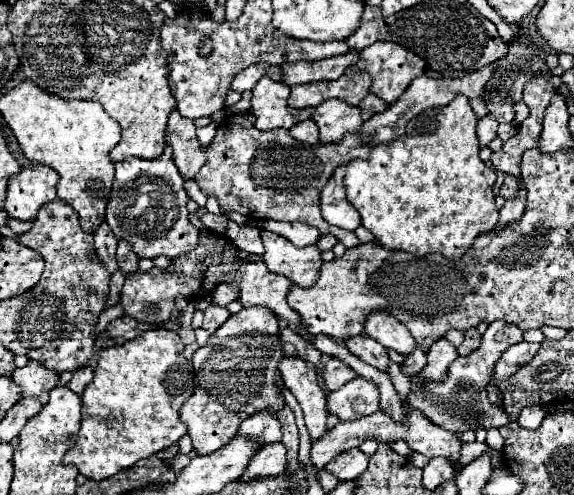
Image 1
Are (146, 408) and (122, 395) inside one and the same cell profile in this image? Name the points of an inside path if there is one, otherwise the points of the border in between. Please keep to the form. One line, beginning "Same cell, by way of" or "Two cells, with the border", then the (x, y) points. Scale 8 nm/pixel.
Same cell, by way of (143, 411)

